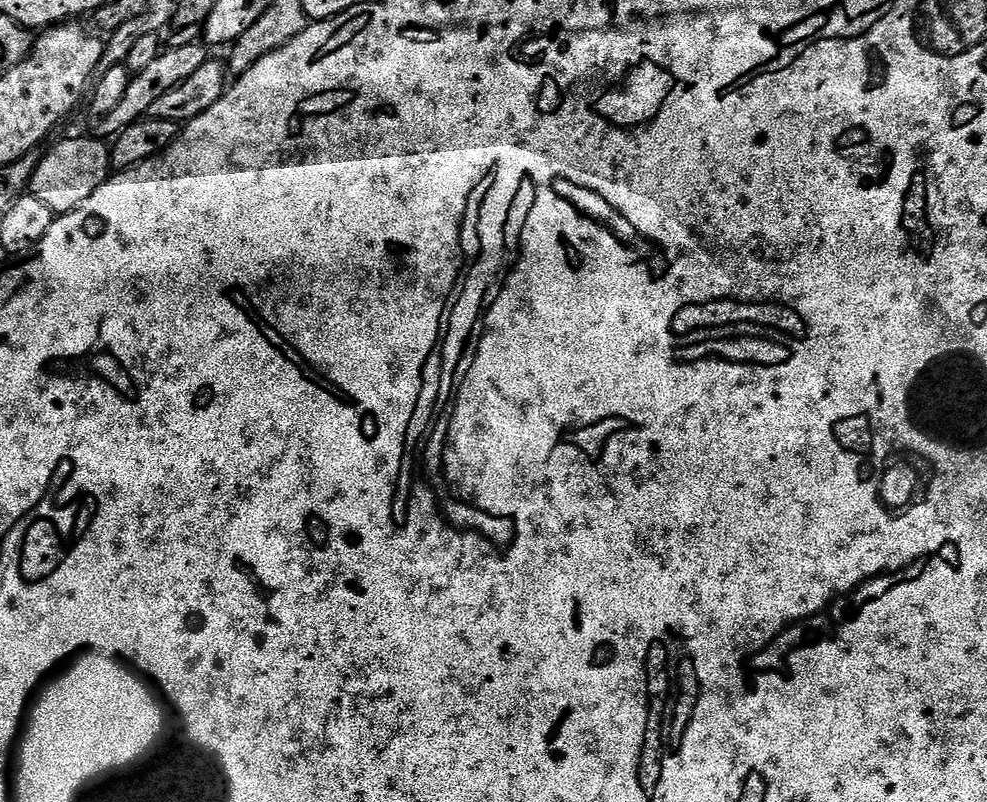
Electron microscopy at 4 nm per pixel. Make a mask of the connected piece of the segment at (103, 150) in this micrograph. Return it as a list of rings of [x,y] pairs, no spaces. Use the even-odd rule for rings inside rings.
[[[76,136],[73,140],[54,145],[36,165],[30,195],[46,202],[53,214],[72,212],[82,206],[82,202],[86,202],[86,198],[90,198],[90,194],[94,194],[94,190],[98,190],[98,186],[105,184],[109,176],[113,175],[109,145],[103,139],[89,136]]]

